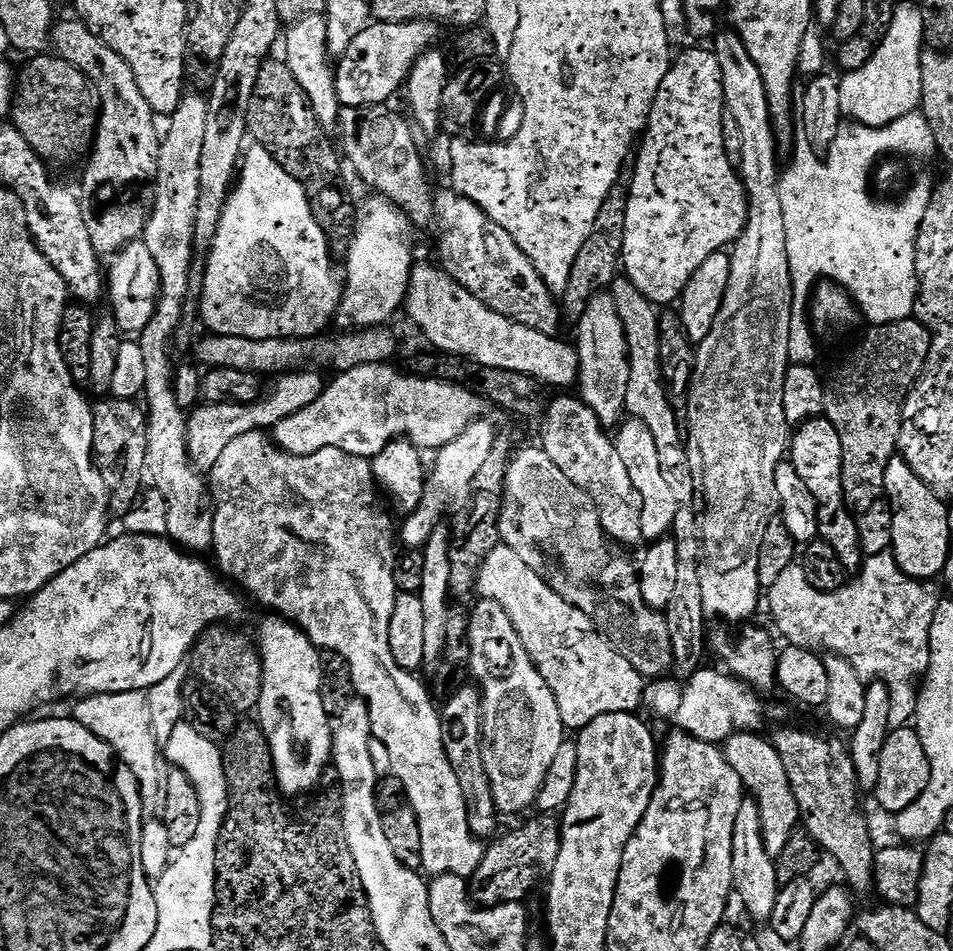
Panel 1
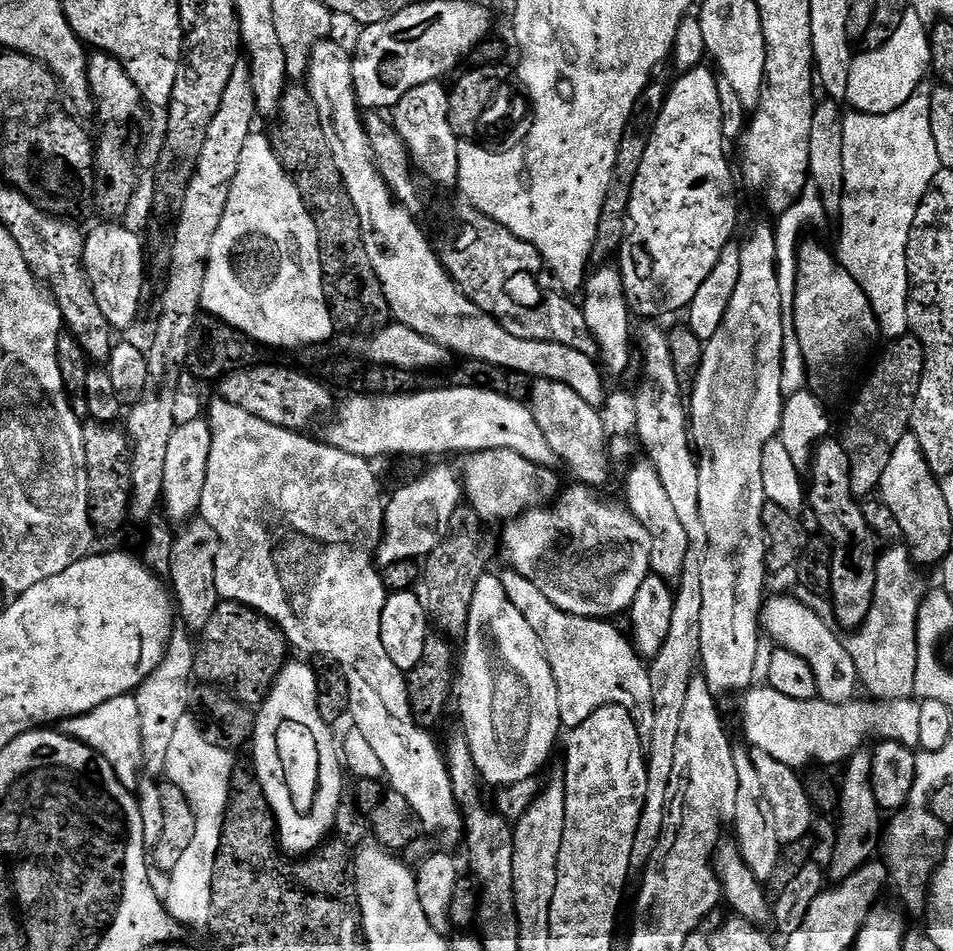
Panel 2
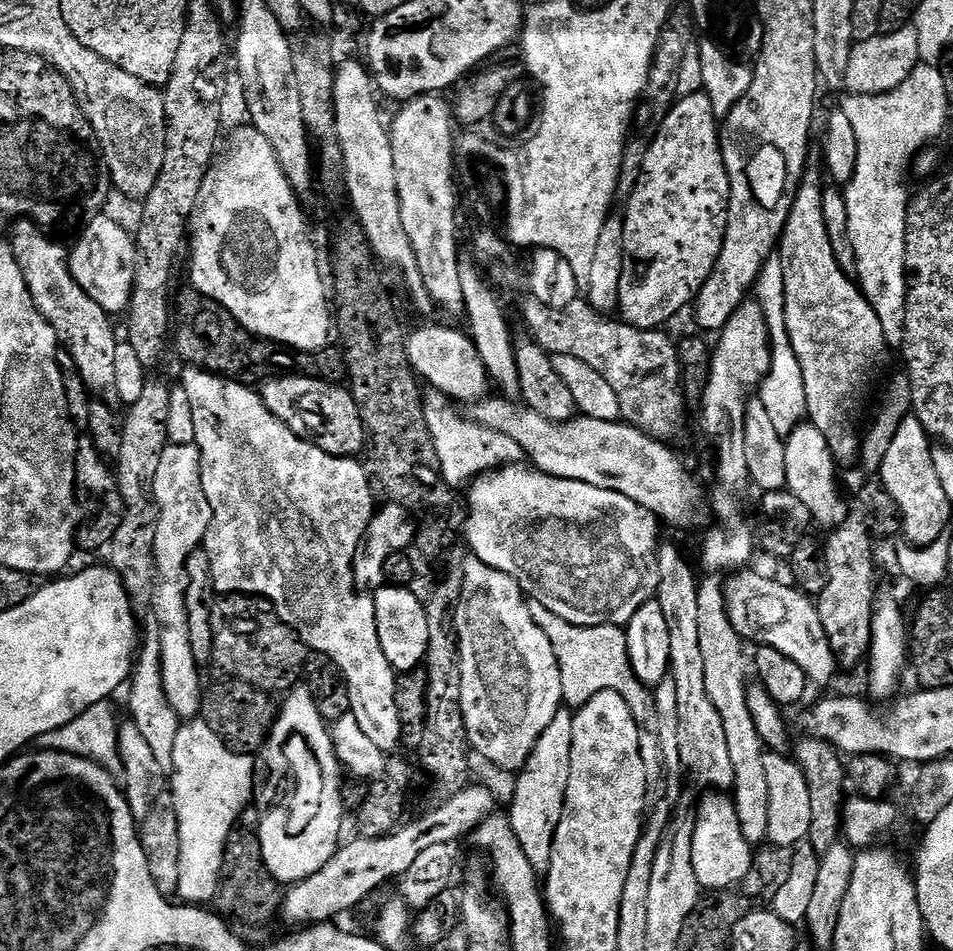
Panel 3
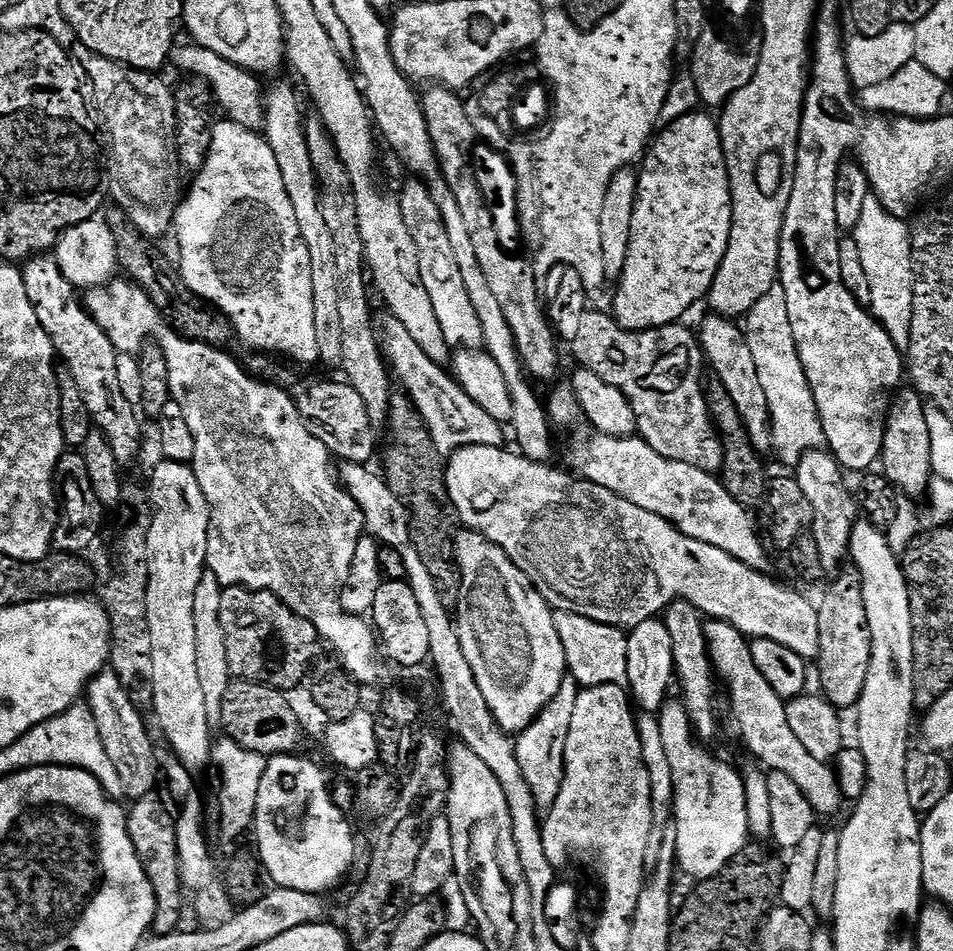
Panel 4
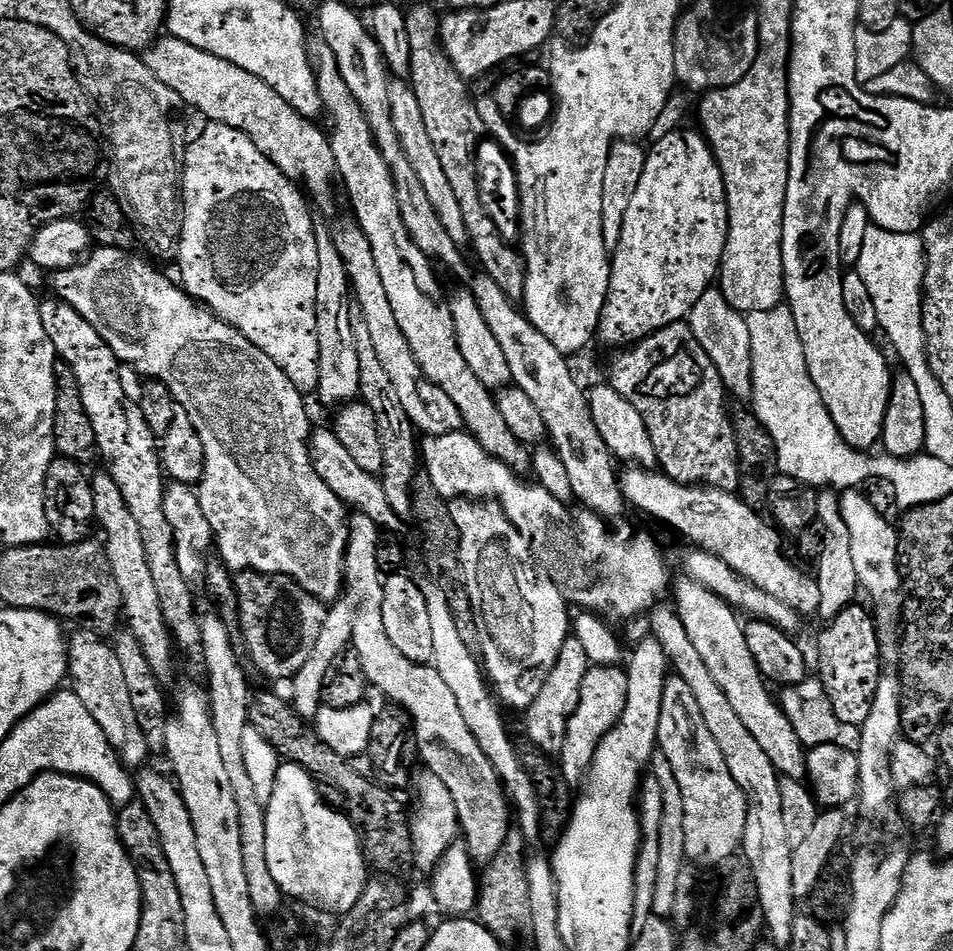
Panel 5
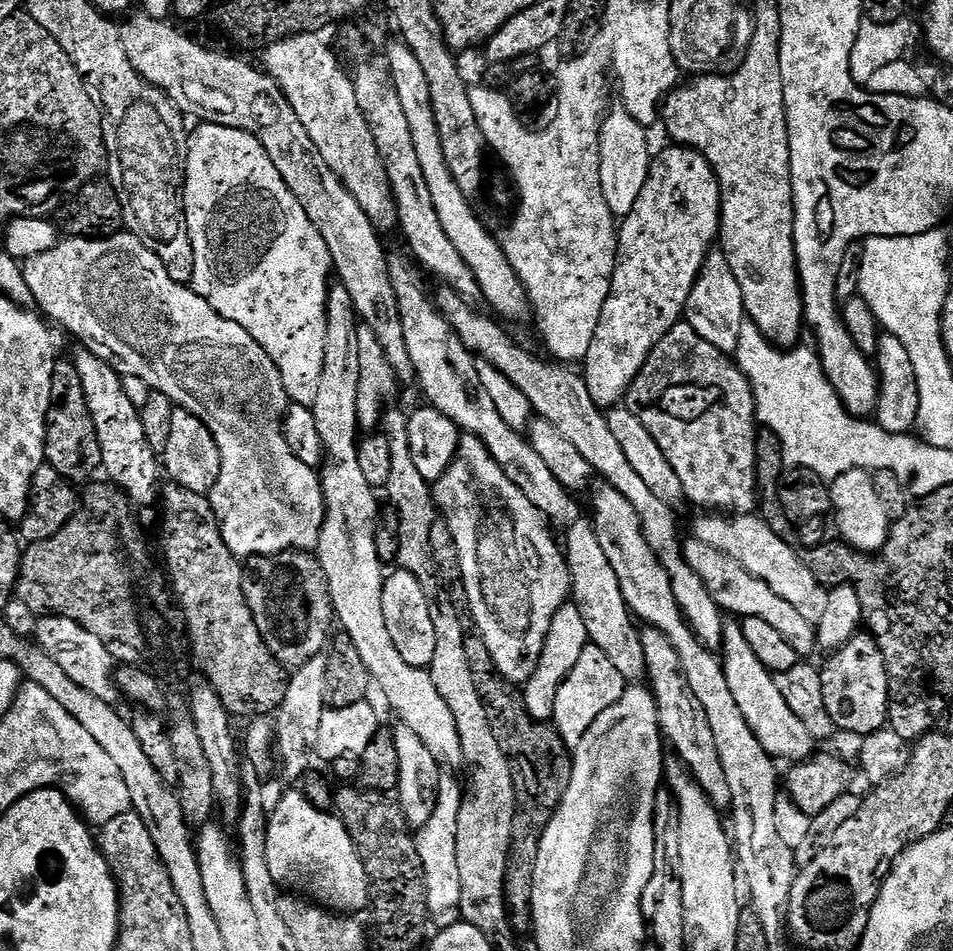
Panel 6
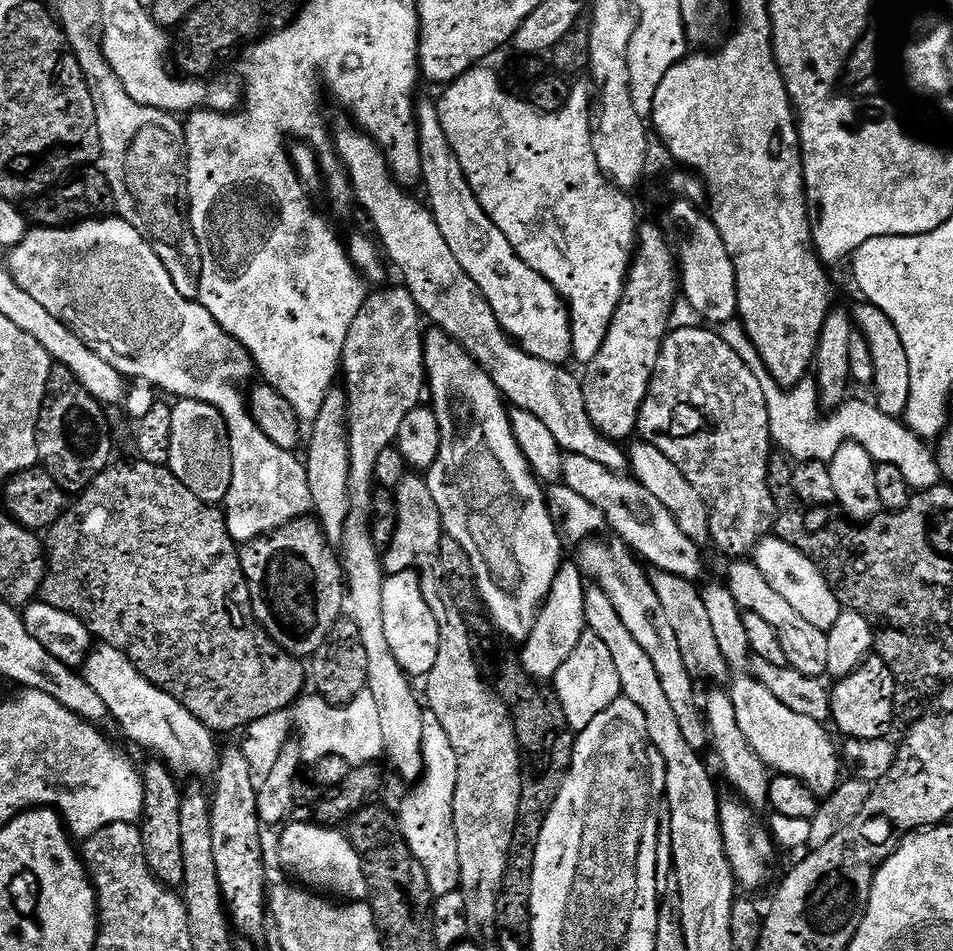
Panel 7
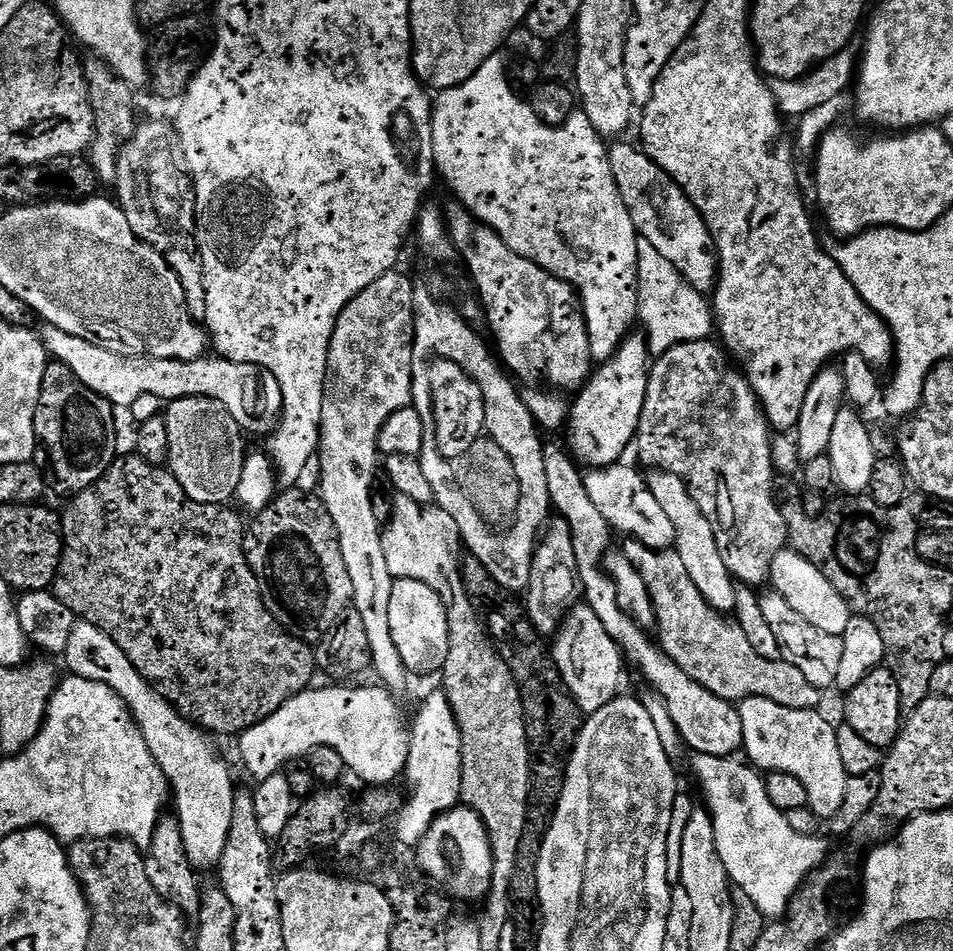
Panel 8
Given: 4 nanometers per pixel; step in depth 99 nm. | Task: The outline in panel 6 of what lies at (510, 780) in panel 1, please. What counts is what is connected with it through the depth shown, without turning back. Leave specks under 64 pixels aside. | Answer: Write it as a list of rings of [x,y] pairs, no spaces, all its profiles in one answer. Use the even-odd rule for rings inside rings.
[[[461,435],[460,445],[452,465],[434,482],[432,499],[439,515],[448,523],[447,535],[454,538],[460,559],[460,580],[468,595],[468,608],[472,611],[475,631],[486,642],[488,656],[494,662],[496,671],[510,684],[523,686],[534,674],[550,622],[554,614],[569,599],[572,591],[572,575],[568,572],[565,553],[556,545],[549,525],[539,510],[530,504],[526,495],[503,472],[503,468],[483,441],[472,435]]]

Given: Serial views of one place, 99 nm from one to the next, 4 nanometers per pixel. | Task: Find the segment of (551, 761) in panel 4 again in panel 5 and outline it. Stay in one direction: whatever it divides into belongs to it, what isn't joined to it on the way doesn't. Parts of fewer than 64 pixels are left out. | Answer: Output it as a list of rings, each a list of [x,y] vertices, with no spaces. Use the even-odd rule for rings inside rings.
[[[575,638],[565,640],[556,658],[556,665],[548,671],[548,677],[538,693],[538,698],[534,698],[532,705],[526,709],[528,736],[536,747],[533,749],[544,754],[560,753],[564,745],[568,719],[576,709],[582,688],[582,678],[588,673],[589,667],[588,655],[586,650],[582,650],[580,643]]]

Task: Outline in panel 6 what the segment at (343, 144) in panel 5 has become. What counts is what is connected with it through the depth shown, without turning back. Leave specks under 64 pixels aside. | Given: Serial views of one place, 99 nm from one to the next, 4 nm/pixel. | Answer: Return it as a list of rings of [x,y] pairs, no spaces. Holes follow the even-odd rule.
[[[389,255],[388,269],[395,297],[398,298],[399,320],[411,364],[415,368],[417,383],[428,398],[427,403],[446,414],[467,435],[480,438],[506,476],[522,490],[545,521],[553,529],[566,530],[575,520],[581,519],[582,512],[575,502],[577,499],[560,485],[554,474],[550,474],[550,466],[542,462],[542,456],[534,450],[531,441],[503,421],[491,395],[483,387],[475,355],[465,348],[453,326],[439,312],[431,293],[426,292],[421,281],[423,273],[415,265],[410,266],[409,257],[405,256]]]

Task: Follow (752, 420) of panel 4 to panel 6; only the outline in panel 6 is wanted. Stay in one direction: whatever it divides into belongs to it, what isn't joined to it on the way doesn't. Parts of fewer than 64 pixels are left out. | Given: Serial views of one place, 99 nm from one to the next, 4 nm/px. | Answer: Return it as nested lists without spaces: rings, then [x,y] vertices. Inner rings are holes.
[[[719,250],[709,251],[696,279],[694,290],[687,299],[685,323],[694,327],[695,333],[705,338],[706,342],[718,347],[723,353],[733,355],[737,350],[744,319],[747,319],[747,312],[742,302],[742,288],[738,285],[730,264],[726,262],[726,254]]]

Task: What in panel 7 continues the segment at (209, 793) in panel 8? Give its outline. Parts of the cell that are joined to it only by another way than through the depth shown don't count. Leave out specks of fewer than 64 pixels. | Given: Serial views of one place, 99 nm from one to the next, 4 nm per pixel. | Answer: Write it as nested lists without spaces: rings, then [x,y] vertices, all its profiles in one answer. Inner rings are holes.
[[[97,643],[88,653],[82,665],[82,675],[86,683],[94,686],[98,698],[106,702],[108,715],[140,748],[149,748],[149,753],[163,760],[177,777],[211,777],[218,763],[217,737],[186,706],[179,704],[170,694],[158,690],[145,676],[136,669],[134,662],[114,650],[114,646]]]

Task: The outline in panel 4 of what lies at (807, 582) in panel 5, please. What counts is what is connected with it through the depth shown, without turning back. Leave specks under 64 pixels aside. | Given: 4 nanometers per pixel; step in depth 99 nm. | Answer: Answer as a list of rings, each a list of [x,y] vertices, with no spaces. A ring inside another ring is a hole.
[[[592,434],[584,448],[578,449],[576,454],[576,464],[580,467],[579,475],[583,479],[626,498],[626,502],[634,502],[634,506],[642,506],[642,510],[650,510],[650,514],[658,514],[658,518],[666,518],[666,522],[674,525],[679,532],[690,538],[698,538],[698,542],[706,542],[706,546],[718,546],[718,550],[726,550],[726,554],[738,558],[738,562],[750,566],[755,572],[769,571],[764,544],[756,533],[755,522],[752,521],[753,513],[734,502],[734,498],[730,498],[723,483],[713,473],[698,470],[698,466],[686,466],[686,462],[662,458],[658,450],[654,450],[646,441],[636,436]]]

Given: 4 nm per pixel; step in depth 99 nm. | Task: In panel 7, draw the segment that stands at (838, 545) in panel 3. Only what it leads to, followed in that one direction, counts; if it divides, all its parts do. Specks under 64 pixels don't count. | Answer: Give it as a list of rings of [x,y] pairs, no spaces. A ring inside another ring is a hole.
[[[872,654],[867,660],[863,660],[849,676],[841,676],[831,685],[830,695],[832,698],[831,723],[836,723],[835,731],[841,732],[841,737],[850,740],[883,740],[889,735],[892,728],[892,715],[898,712],[896,706],[896,679],[894,674],[886,666],[881,656]]]

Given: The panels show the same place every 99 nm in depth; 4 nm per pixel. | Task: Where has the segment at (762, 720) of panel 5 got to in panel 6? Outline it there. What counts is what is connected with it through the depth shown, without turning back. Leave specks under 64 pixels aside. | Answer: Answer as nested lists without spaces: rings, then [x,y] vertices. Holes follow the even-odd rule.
[[[442,286],[435,293],[434,301],[439,312],[446,321],[453,326],[454,331],[472,354],[479,356],[501,370],[502,374],[510,378],[531,403],[535,415],[539,419],[558,426],[558,431],[570,441],[578,454],[590,462],[593,473],[604,479],[607,487],[618,490],[634,510],[638,510],[638,518],[642,522],[642,530],[646,534],[646,542],[650,542],[650,550],[662,562],[662,566],[670,574],[670,582],[674,586],[674,598],[687,618],[692,633],[697,636],[701,644],[713,650],[719,649],[724,642],[725,613],[714,602],[714,598],[698,574],[690,570],[684,560],[681,537],[676,537],[676,516],[673,505],[664,504],[650,491],[650,486],[642,482],[639,474],[634,474],[634,466],[630,466],[622,446],[614,438],[608,425],[607,415],[596,405],[594,398],[590,398],[590,390],[586,390],[586,382],[579,371],[571,372],[571,367],[561,366],[559,363],[543,364],[543,362],[518,346],[505,330],[492,319],[476,312],[469,301],[463,300],[452,288]]]

